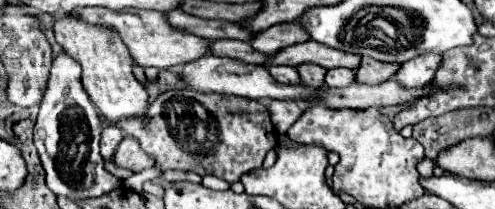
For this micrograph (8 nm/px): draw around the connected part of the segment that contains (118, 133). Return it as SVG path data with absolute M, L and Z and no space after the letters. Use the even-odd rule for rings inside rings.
M106 126L102 130L102 142L100 142L100 148L102 148L102 158L104 160L112 160L114 152L116 152L116 146L120 144L120 140L124 138L122 130L118 126Z

